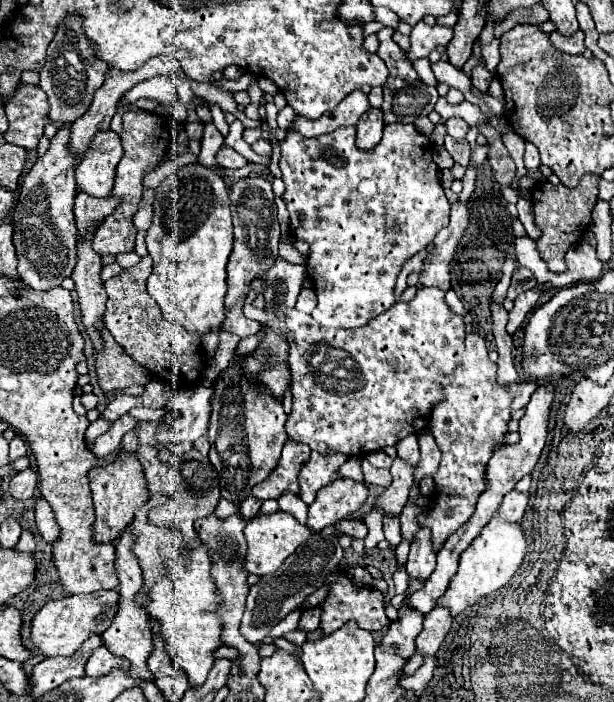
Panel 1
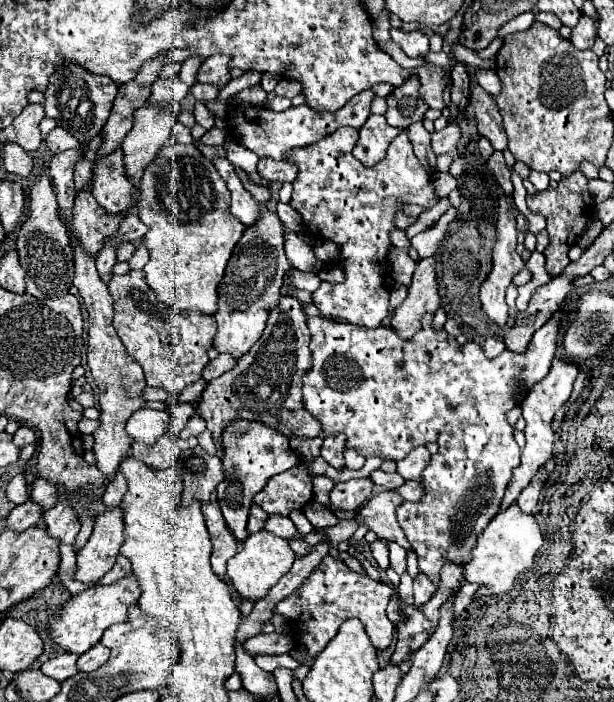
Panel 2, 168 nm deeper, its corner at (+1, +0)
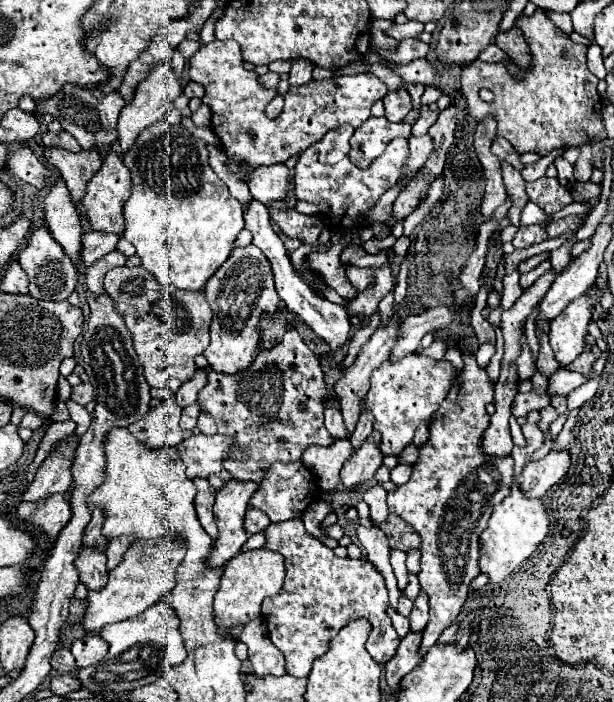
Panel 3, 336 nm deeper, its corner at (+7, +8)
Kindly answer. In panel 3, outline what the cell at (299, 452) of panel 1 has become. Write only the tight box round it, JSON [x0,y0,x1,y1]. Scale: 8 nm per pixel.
[250,462,318,522]

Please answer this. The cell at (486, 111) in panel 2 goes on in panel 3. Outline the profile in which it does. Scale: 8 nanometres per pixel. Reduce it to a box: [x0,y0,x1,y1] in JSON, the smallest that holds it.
[492,136,524,170]

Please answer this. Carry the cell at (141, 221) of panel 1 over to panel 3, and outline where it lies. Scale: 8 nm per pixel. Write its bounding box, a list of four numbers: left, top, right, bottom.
[82,230,120,266]

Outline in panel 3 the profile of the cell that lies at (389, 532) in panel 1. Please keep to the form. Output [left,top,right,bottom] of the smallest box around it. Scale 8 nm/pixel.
[388,606,410,638]

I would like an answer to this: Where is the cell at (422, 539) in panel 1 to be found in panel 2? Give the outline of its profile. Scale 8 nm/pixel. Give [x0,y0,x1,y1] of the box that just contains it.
[414,574,436,604]

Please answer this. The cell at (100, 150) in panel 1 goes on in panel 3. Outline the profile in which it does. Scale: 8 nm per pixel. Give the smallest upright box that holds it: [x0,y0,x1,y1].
[82,150,130,234]

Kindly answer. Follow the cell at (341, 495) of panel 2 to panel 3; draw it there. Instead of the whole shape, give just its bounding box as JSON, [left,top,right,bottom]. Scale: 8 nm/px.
[340,432,382,492]

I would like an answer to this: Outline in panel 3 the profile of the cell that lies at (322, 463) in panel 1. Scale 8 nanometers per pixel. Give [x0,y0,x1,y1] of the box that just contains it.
[324,408,348,440]

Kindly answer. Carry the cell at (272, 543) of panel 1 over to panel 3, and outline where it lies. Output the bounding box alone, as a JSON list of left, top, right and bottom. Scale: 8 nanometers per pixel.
[214,548,284,632]

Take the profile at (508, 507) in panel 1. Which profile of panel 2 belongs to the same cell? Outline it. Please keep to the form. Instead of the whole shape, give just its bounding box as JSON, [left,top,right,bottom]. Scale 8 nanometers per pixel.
[518,472,552,512]

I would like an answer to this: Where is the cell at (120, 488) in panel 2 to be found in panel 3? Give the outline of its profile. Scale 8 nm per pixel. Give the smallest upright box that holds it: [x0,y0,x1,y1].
[84,506,108,550]

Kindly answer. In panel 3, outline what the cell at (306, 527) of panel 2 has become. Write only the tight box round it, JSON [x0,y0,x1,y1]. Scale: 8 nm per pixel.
[262,518,398,678]

